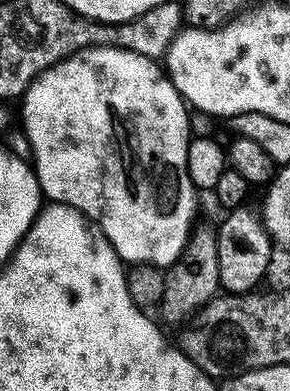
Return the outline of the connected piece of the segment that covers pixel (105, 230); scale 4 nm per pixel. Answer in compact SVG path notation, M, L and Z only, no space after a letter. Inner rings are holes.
M93 45L89 49L79 49L76 53L70 53L63 60L56 61L53 67L49 67L31 82L30 87L21 95L22 101L23 126L21 129L31 145L30 156L33 158L35 178L39 181L42 196L51 203L72 205L88 221L97 223L98 232L102 233L103 238L115 249L120 262L160 267L174 265L183 256L183 249L193 237L193 226L196 224L194 221L197 188L191 182L190 173L187 170L189 142L187 111L189 112L189 109L182 95L176 91L175 84L161 68L160 62L145 55L137 55L128 49L118 49L116 45Z

